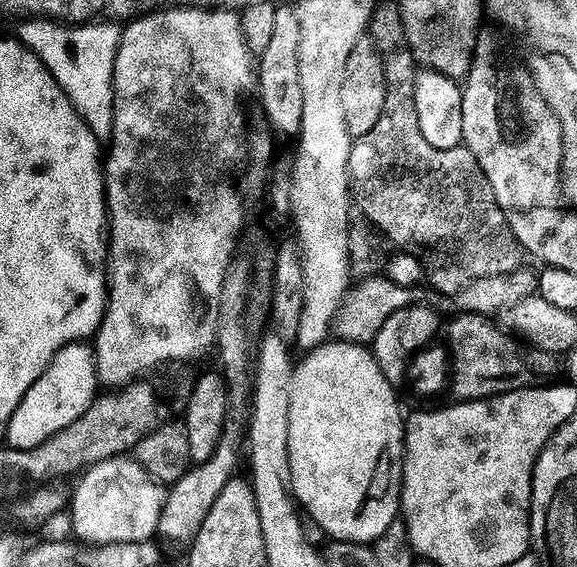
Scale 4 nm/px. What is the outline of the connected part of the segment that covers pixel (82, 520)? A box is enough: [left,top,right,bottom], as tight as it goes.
[68,454,167,545]

